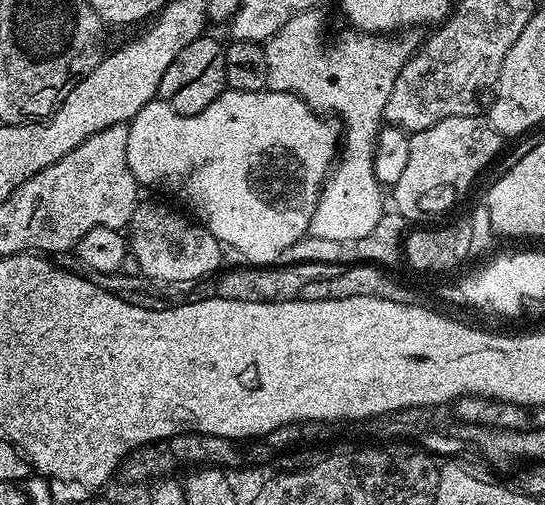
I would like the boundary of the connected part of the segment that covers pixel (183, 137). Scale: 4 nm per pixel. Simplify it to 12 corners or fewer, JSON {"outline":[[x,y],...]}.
{"outline":[[298,95],[146,103],[126,159],[221,246],[308,233],[338,129]]}

